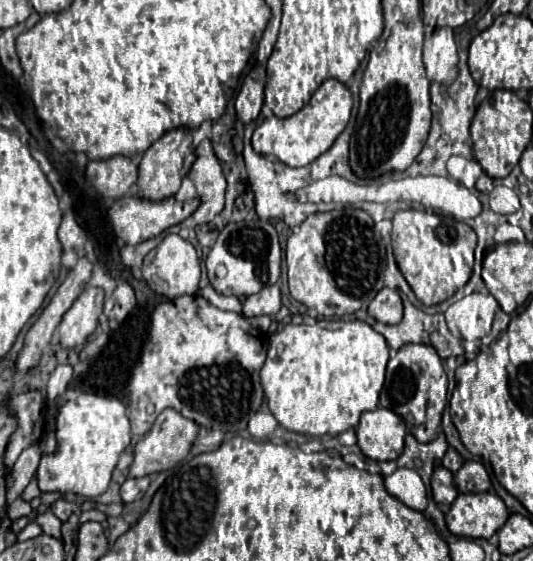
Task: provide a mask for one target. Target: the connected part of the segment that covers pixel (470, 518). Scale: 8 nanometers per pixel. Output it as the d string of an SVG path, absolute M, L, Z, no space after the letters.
M495 492L459 494L445 514L447 528L455 536L489 540L509 518L505 502Z

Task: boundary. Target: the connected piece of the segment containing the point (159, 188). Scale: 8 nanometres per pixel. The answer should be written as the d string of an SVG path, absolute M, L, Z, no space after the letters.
M175 128L169 130L167 134L163 134L143 156L143 160L139 162L139 196L147 198L147 200L163 200L169 196L175 196L181 180L189 174L191 166L195 164L197 152L193 148L193 136L191 130L187 128Z

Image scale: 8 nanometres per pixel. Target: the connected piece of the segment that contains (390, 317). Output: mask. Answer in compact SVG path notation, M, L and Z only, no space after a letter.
M383 288L369 304L369 314L383 324L395 324L403 318L403 302L397 290Z

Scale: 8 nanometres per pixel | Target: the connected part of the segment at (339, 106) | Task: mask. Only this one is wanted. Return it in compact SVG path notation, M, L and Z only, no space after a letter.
M325 80L319 90L313 94L311 102L303 106L297 114L289 118L265 118L253 132L251 146L257 154L275 154L283 164L297 168L307 166L313 160L317 160L321 154L325 154L331 144L337 140L337 136L345 130L349 118L351 118L351 92L345 84L337 80Z

